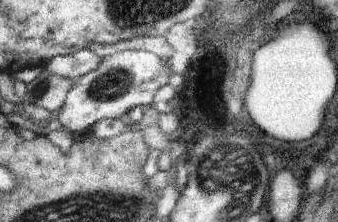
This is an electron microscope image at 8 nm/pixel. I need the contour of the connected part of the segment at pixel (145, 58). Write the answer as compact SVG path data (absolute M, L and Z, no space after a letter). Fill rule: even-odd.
M125 50L107 56L84 76L79 76L69 88L63 105L59 108L57 119L62 127L72 134L90 133L92 127L101 120L120 119L137 105L153 105L155 92L169 84L169 65L159 56L141 50Z

